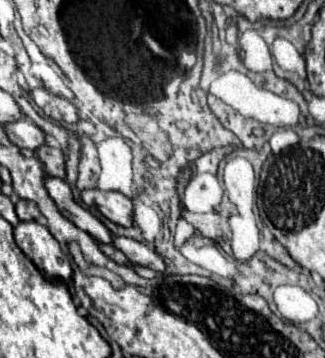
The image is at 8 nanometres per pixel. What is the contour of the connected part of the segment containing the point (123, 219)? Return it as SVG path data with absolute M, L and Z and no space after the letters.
M88 189L88 191L82 191L82 201L88 207L96 207L106 219L114 221L116 225L122 225L122 227L132 227L134 225L132 199L122 195L122 193Z

